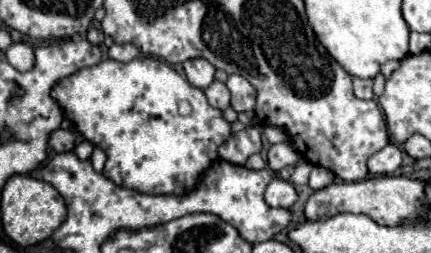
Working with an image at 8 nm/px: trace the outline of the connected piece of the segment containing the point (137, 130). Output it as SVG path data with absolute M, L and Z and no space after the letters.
M152 57L132 59L128 63L104 59L94 67L80 69L62 79L52 95L64 109L66 117L76 121L76 129L108 155L104 175L116 185L142 193L182 195L192 191L208 165L218 159L218 145L230 137L230 123L222 119L220 109L210 107L204 91L192 87L186 77L178 75L164 61Z

